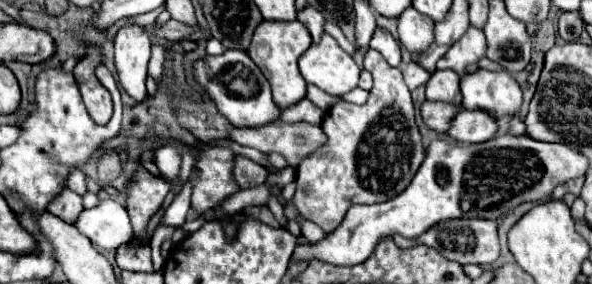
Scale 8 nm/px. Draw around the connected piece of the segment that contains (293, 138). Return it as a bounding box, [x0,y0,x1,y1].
[229,120,327,168]

